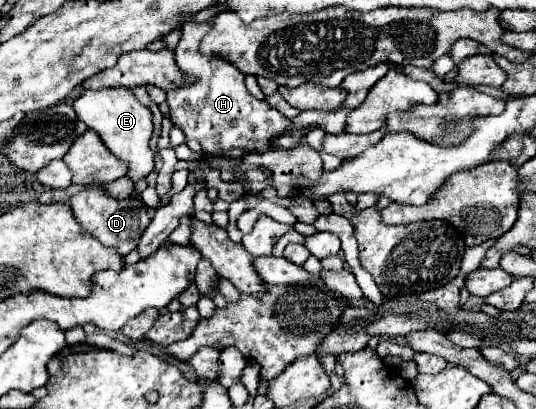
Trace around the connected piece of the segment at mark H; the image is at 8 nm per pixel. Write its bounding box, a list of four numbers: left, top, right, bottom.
[166,23,292,155]

